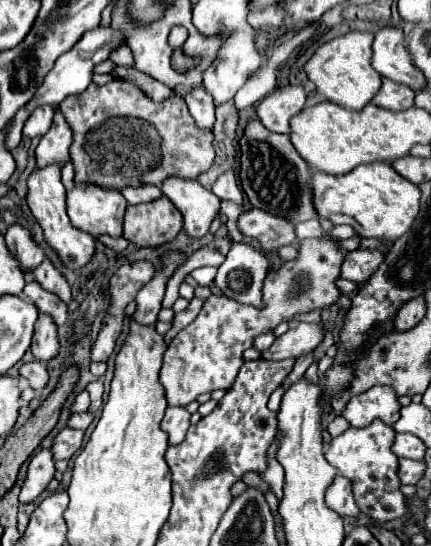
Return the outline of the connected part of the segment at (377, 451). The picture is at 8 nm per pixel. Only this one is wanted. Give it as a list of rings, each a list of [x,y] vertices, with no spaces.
[[[374,420],[366,428],[348,428],[344,434],[332,438],[324,454],[326,460],[354,484],[354,498],[358,508],[378,524],[400,518],[406,512],[406,502],[400,492],[400,480],[396,474],[398,458],[392,452],[394,436],[396,432],[392,426],[384,424],[382,420]]]

